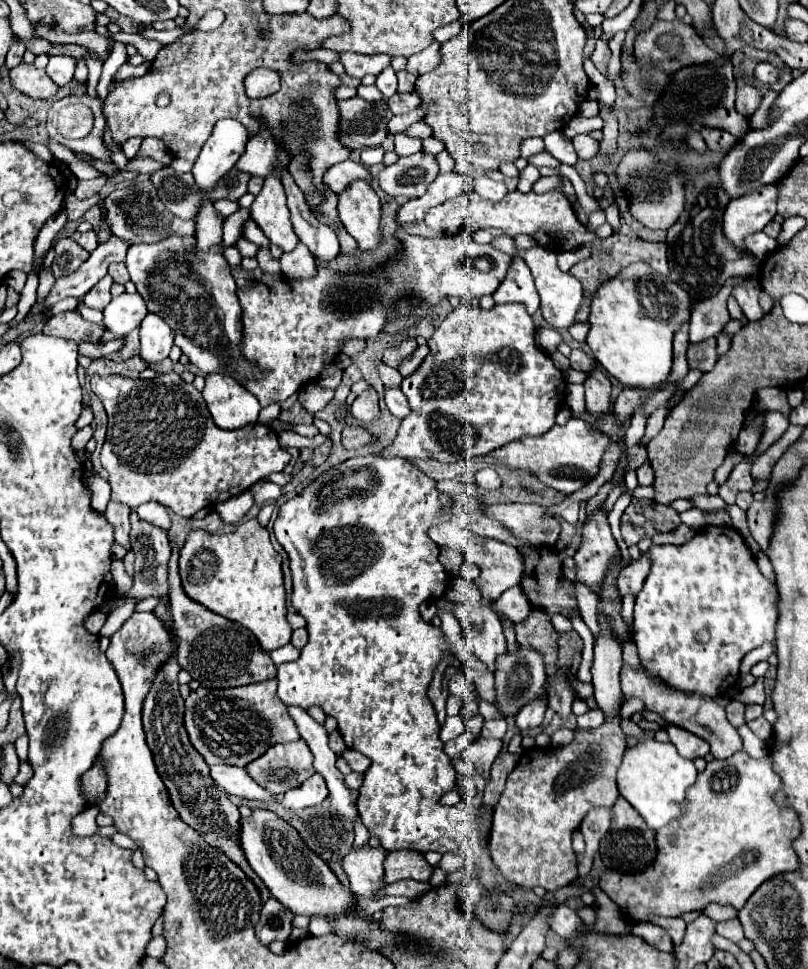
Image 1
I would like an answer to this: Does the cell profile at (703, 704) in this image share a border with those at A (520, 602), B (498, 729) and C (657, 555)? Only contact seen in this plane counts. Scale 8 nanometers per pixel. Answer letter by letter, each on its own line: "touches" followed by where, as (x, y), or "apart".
A: apart
B: apart
C: touches (672, 686)

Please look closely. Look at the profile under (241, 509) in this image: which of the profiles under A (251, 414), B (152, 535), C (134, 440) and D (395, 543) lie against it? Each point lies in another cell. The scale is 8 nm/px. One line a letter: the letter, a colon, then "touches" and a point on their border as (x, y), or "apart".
A: apart
B: apart
C: touches (230, 497)
D: apart

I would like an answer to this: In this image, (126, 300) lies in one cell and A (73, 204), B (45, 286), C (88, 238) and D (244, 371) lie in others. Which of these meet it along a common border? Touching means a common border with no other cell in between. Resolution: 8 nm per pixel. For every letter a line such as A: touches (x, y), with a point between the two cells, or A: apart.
A: apart
B: apart
C: apart
D: touches (144, 299)

